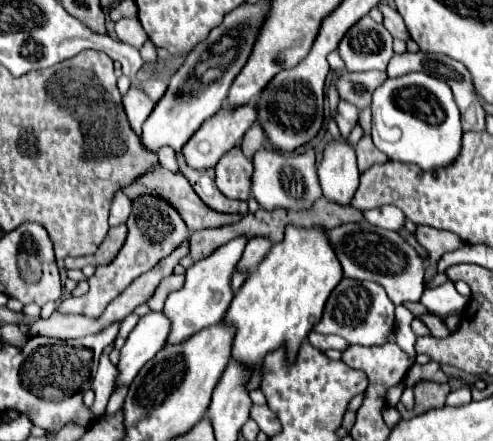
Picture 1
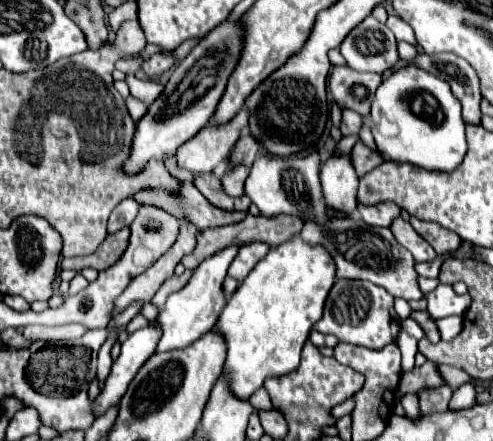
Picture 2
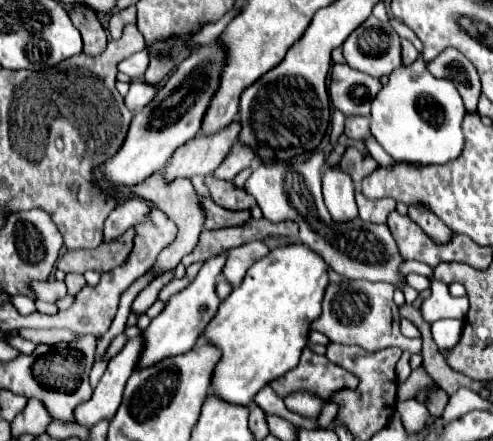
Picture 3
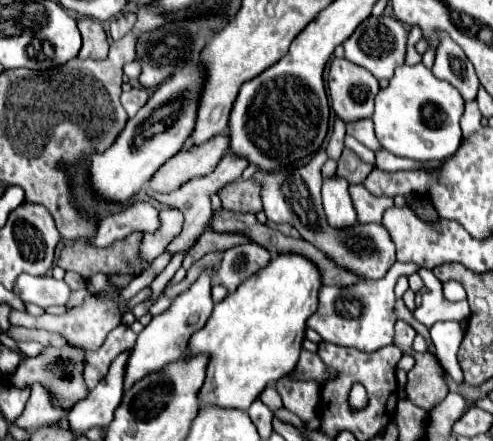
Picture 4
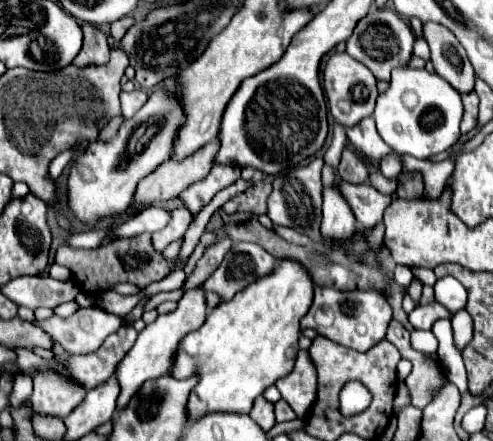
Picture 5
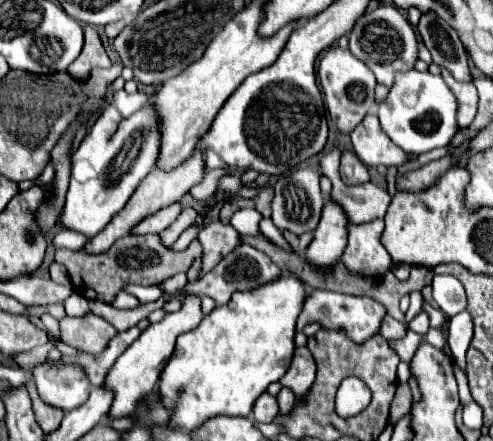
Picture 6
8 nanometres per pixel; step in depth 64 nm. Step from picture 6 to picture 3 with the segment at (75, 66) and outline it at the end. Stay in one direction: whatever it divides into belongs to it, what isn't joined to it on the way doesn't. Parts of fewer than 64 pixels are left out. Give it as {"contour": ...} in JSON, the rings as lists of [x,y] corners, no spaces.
{"contour":[[[74,4],[70,12],[70,20],[80,30],[84,40],[84,52],[96,56],[106,48],[106,30],[102,28],[96,12],[92,8],[84,8],[84,4]]]}

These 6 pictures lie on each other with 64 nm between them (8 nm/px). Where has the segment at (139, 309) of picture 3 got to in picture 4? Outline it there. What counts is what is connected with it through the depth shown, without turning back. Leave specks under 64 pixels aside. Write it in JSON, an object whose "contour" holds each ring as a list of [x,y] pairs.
{"contour":[[[180,252],[173,256],[165,269],[150,284],[152,295],[150,298],[157,298],[165,289],[168,282],[172,279],[178,268],[182,266],[184,256],[187,252]]]}

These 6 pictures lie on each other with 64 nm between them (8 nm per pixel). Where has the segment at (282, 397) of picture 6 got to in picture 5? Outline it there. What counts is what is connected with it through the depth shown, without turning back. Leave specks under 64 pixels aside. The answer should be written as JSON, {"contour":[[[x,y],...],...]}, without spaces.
{"contour":[[[280,399],[275,404],[275,417],[277,423],[291,421],[297,418],[292,408],[290,408],[284,399]]]}

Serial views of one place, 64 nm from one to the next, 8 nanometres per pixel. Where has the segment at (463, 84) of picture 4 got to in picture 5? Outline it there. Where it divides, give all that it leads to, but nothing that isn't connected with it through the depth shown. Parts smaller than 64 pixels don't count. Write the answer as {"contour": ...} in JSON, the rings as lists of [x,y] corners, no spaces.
{"contour":[[[428,22],[424,24],[424,38],[432,50],[432,64],[436,74],[450,82],[458,92],[472,92],[476,76],[464,48],[460,42],[456,42],[456,36],[452,36],[448,28]]]}

